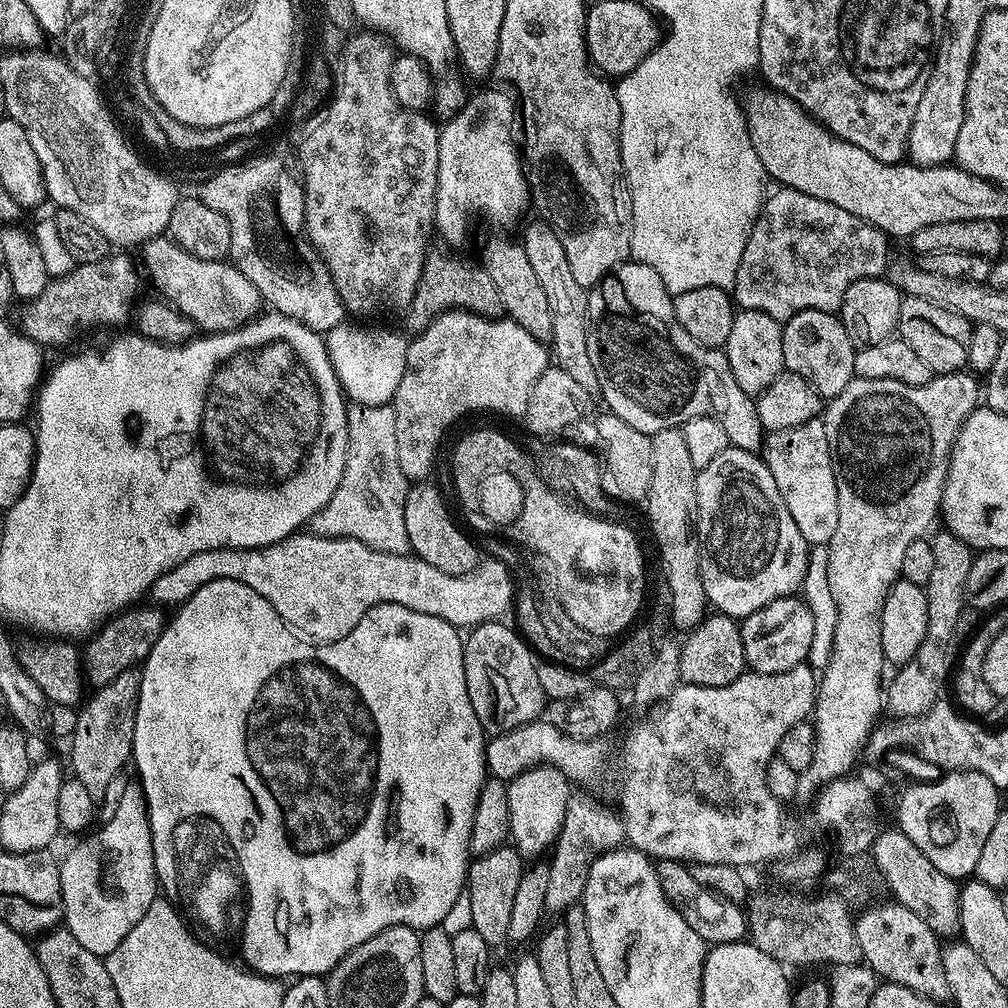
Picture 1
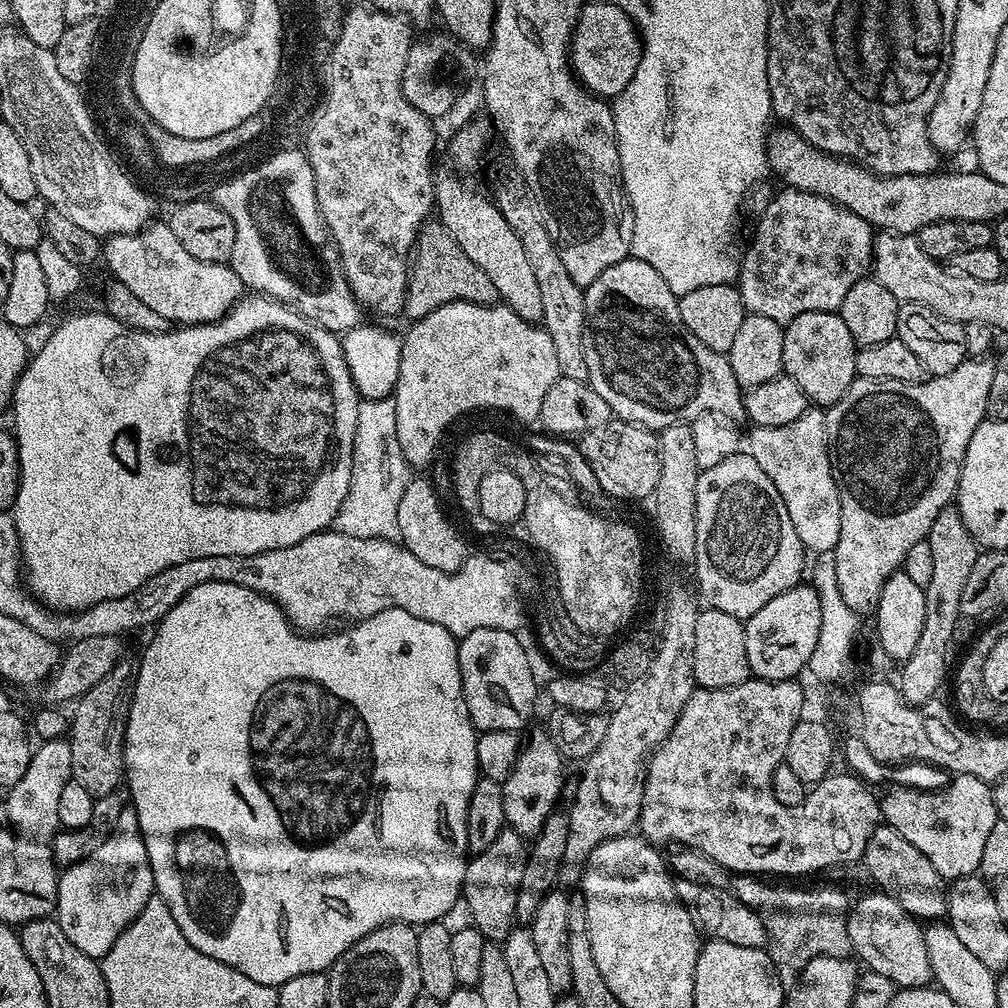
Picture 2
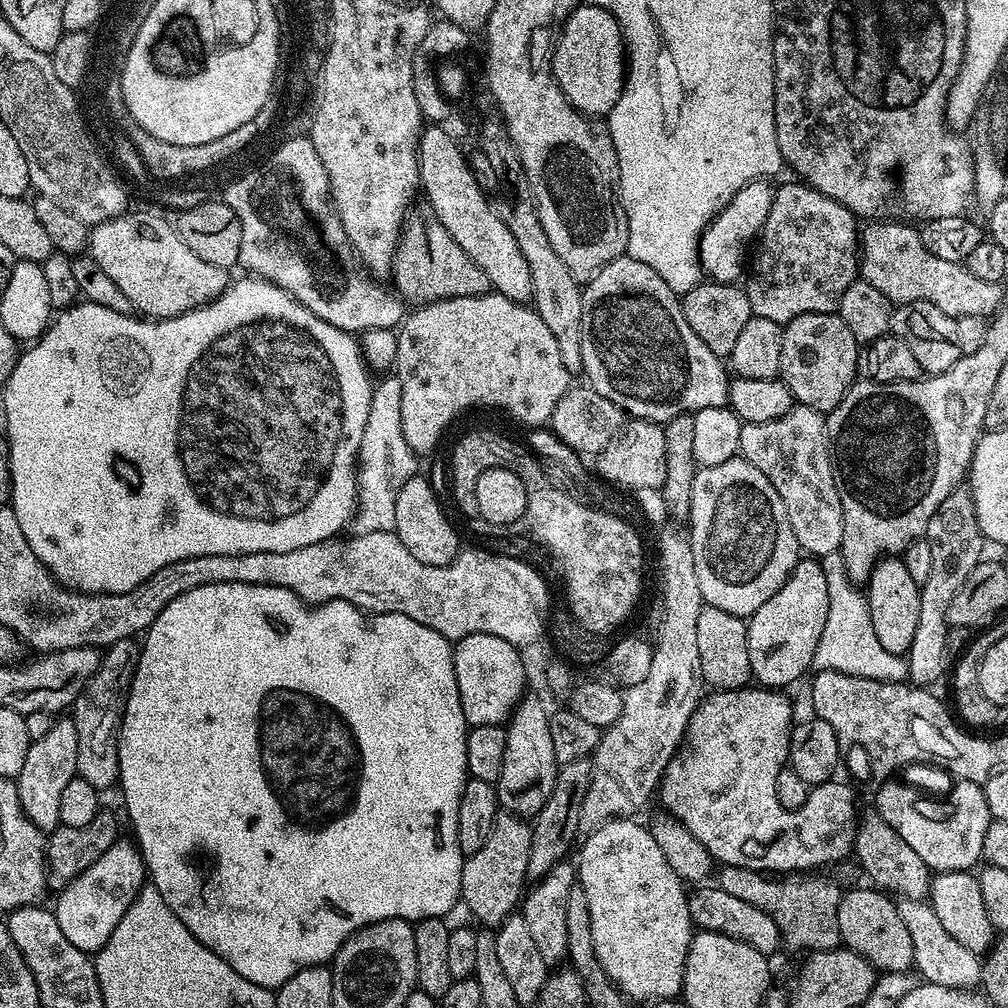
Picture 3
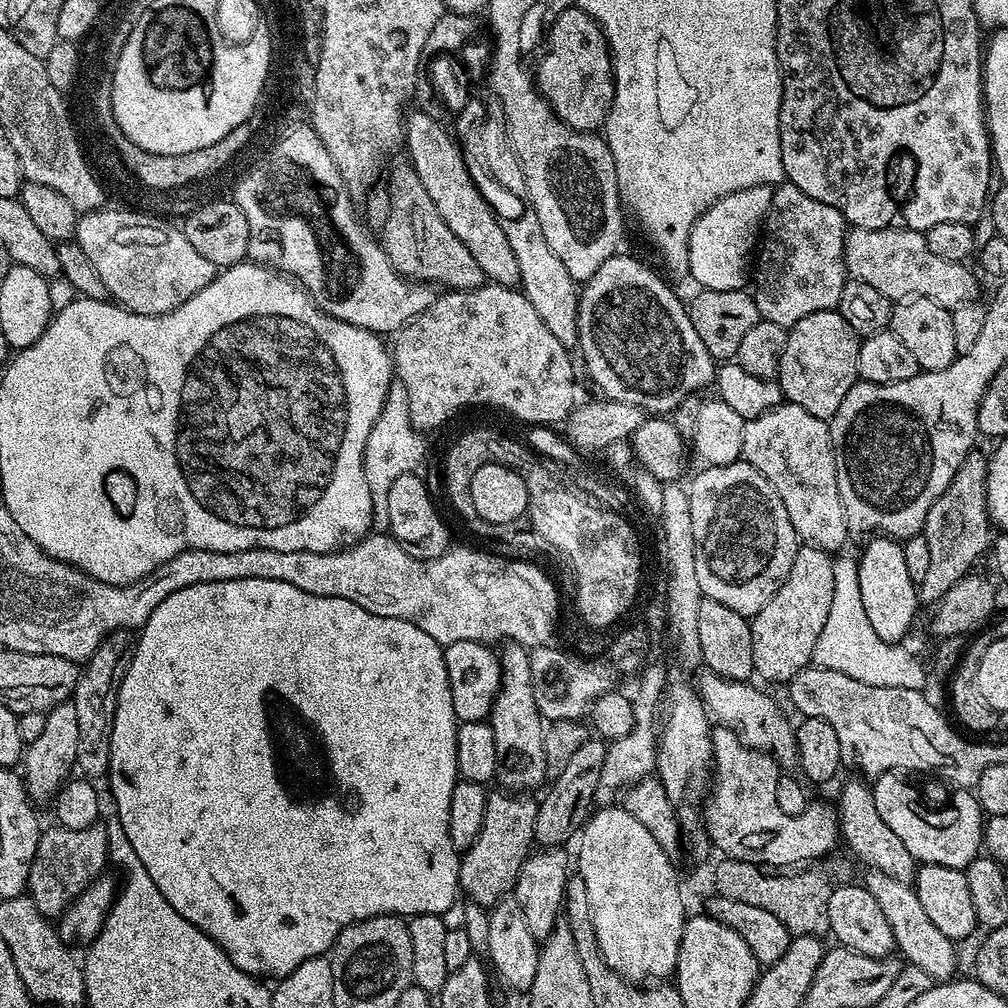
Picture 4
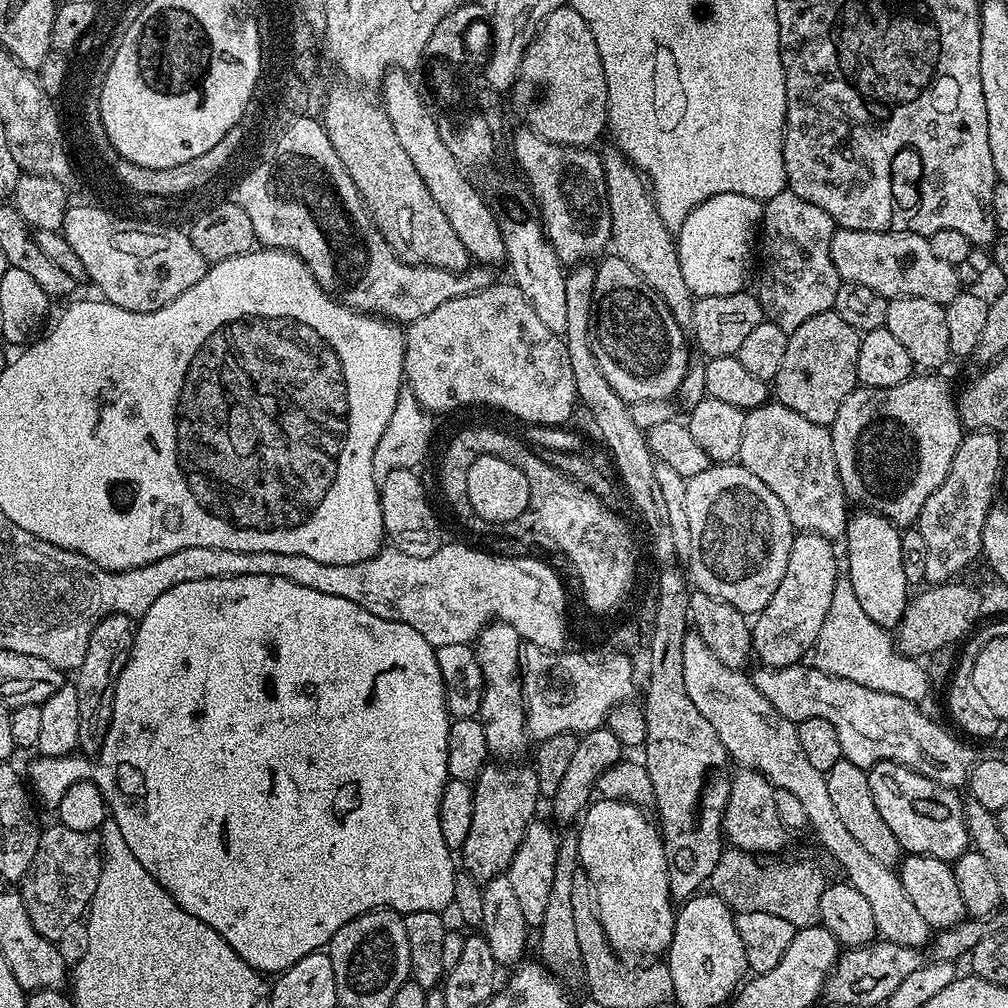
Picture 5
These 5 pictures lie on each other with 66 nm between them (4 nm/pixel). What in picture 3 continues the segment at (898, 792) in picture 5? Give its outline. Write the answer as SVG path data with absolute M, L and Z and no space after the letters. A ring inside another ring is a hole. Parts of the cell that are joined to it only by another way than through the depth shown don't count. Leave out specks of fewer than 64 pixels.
M956 780L952 793L945 800L931 800L908 784L890 783L879 785L875 815L888 823L898 838L906 842L906 846L910 846L918 858L922 858L926 867L933 873L966 872L981 863L986 830L993 822L981 785L969 780Z

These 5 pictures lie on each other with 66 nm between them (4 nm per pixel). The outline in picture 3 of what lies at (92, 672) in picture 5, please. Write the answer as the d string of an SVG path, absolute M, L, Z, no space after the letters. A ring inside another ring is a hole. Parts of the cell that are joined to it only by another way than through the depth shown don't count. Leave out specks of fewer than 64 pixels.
M135 639L119 640L107 645L100 657L100 668L92 675L90 682L86 682L74 705L78 740L76 771L97 790L104 790L111 784L113 787L120 775L120 719L124 717L124 702L128 698L128 688L140 661L140 649L141 645Z

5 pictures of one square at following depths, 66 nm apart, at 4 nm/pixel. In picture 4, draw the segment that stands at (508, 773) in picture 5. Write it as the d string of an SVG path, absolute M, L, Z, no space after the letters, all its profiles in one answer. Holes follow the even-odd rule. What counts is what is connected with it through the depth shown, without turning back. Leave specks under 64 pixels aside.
M507 790L488 792L486 814L482 817L482 830L474 846L460 857L460 892L469 901L490 909L516 887L516 879L533 851L536 838L536 805L528 794L513 794Z

